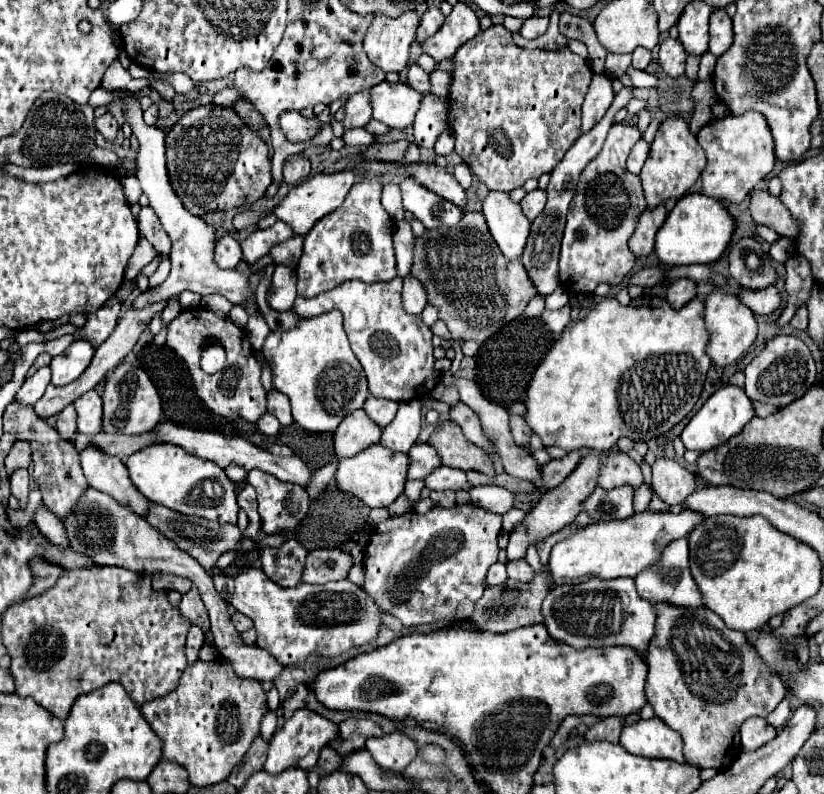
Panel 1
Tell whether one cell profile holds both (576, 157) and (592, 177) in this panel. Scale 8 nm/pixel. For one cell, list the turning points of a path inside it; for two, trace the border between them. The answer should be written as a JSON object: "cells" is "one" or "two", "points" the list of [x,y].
{"cells":"two","points":[[568,209],[583,170],[591,163],[591,160],[595,159],[595,156],[599,155],[608,133]]}

